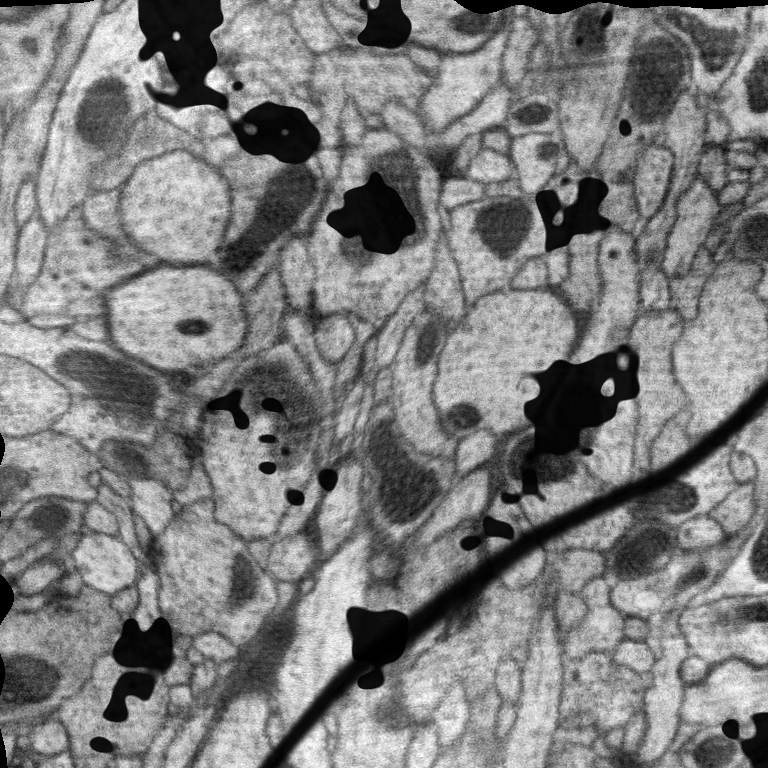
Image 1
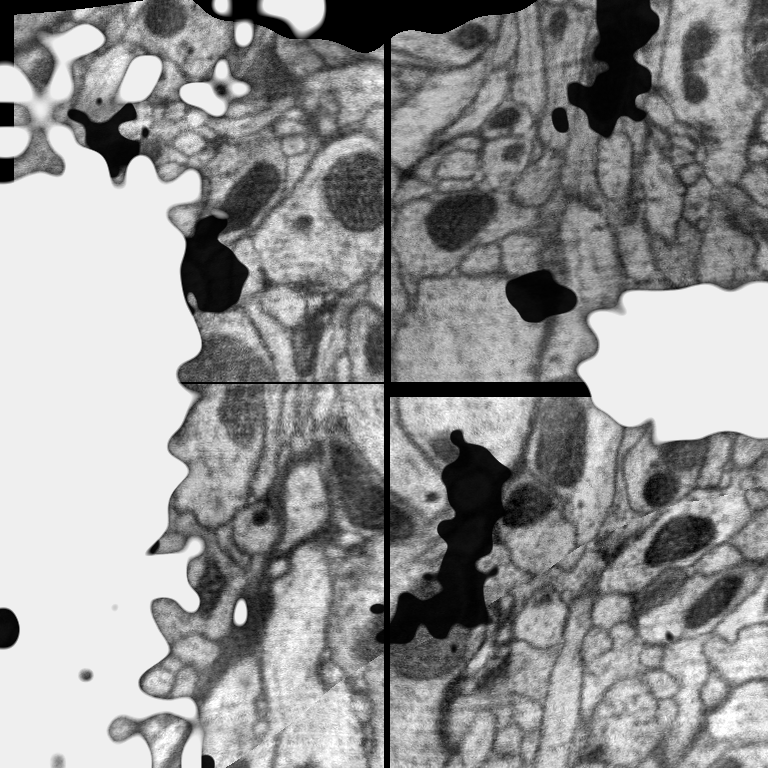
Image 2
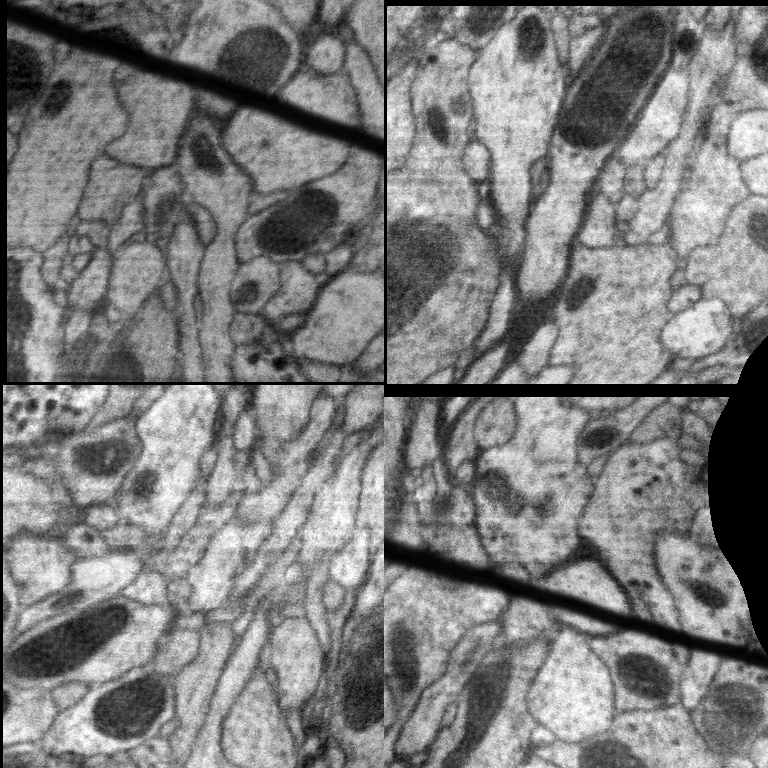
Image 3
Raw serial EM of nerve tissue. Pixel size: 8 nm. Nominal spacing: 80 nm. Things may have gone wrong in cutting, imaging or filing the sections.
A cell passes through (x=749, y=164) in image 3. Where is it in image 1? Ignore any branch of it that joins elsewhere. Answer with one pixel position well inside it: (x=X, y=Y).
(x=52, y=738)

